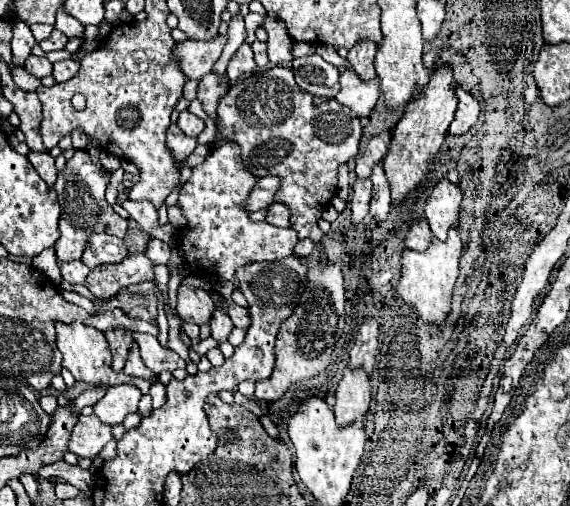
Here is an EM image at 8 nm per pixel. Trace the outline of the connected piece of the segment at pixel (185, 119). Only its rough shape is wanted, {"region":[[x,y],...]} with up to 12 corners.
{"region":[[190,110],[180,112],[178,126],[196,138],[204,130],[204,120]]}

